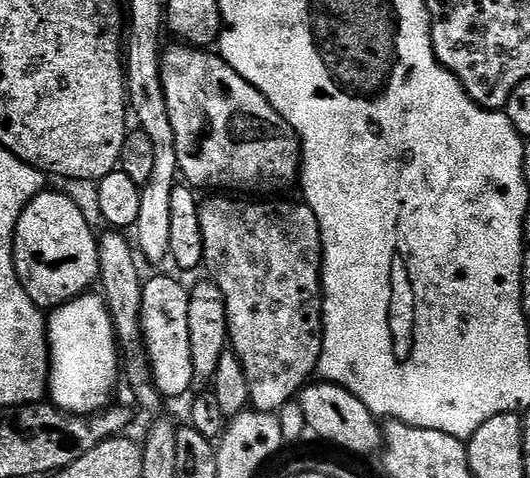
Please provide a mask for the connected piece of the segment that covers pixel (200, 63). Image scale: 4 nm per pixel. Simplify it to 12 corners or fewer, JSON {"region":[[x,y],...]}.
{"region":[[219,53],[160,80],[189,187],[284,190],[292,125]]}

